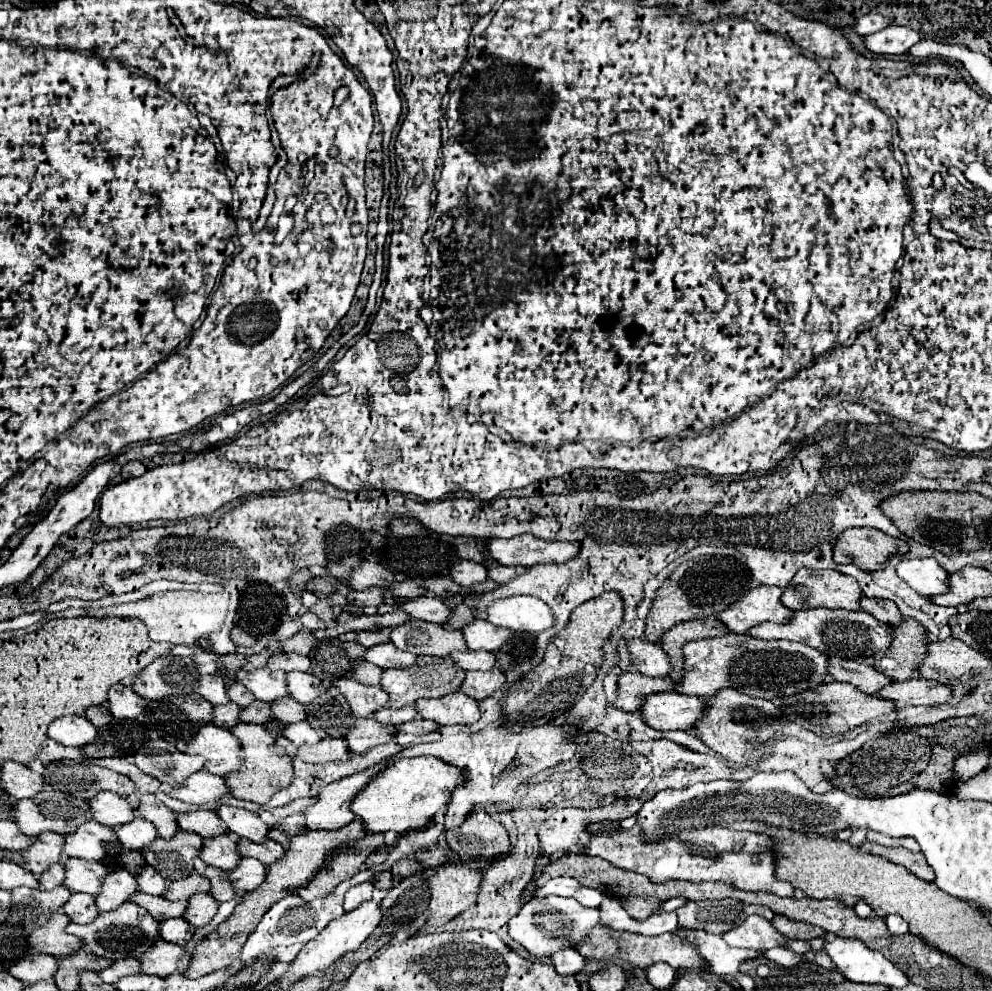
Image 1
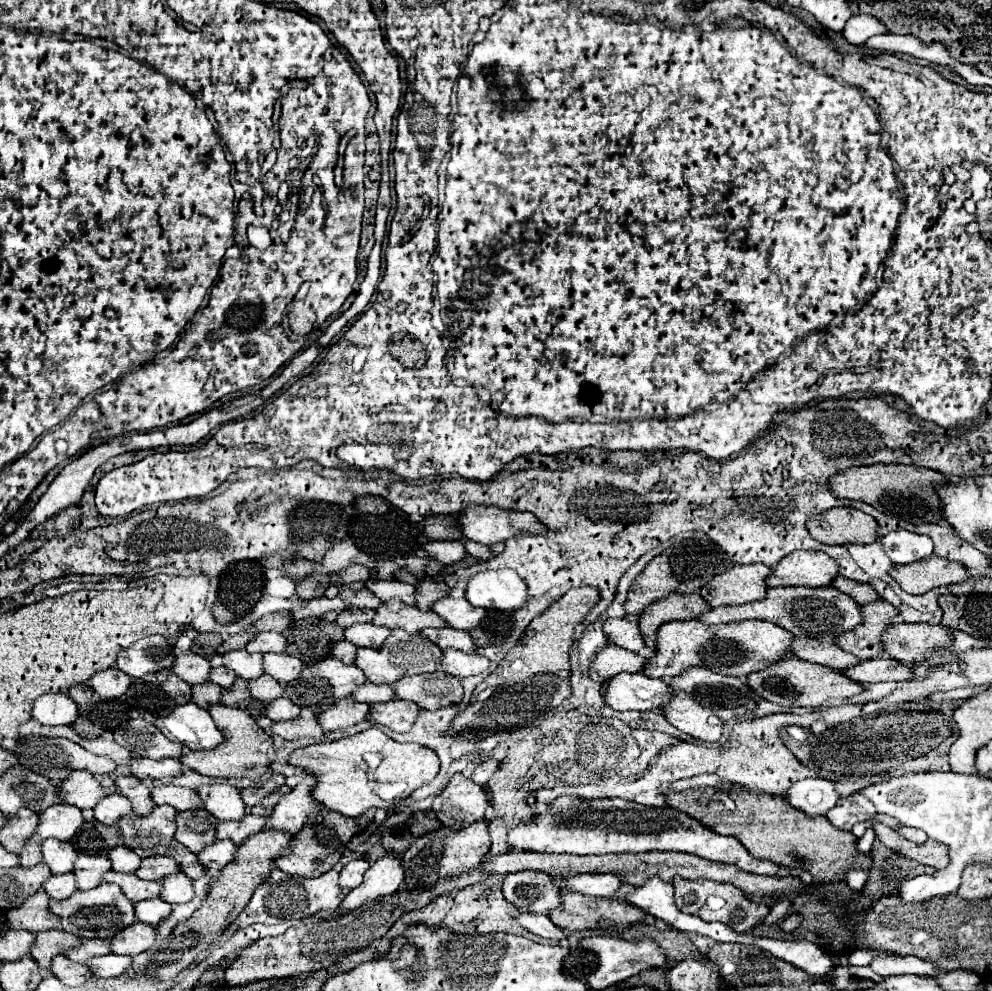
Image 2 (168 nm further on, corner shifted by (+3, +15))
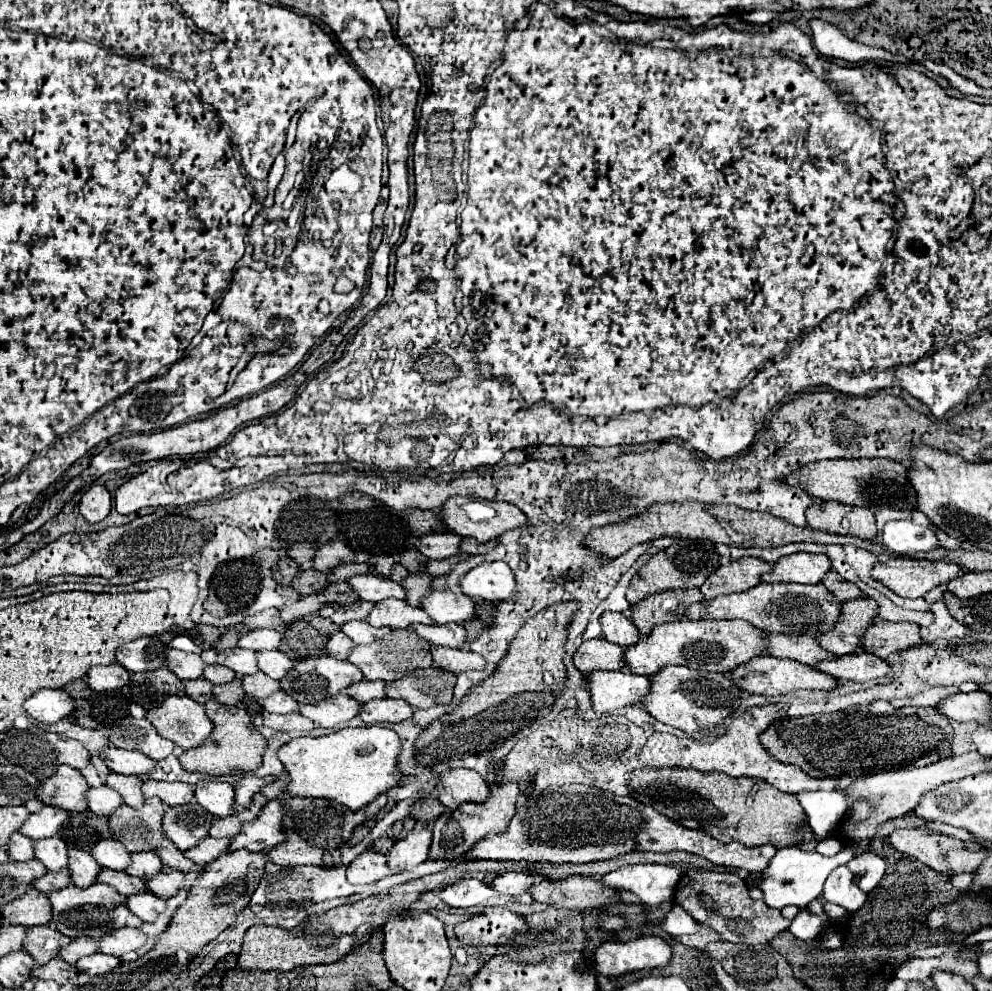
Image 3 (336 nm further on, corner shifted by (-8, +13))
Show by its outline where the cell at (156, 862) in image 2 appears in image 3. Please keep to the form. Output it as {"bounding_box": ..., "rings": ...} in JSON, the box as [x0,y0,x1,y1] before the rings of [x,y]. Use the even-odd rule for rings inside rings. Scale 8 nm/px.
{"bounding_box":[125,852,163,880],"rings":[[[133,852],[131,864],[127,866],[125,872],[131,876],[137,876],[141,880],[151,880],[161,870],[163,870],[163,864],[155,852]]]}

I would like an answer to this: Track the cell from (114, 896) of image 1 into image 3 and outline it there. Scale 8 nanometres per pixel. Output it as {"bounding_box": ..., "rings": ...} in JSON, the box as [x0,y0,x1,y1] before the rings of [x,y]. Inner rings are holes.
{"bounding_box":[69,848,101,888],"rings":[[[71,848],[69,850],[69,874],[71,874],[71,882],[79,888],[87,888],[95,882],[97,872],[101,870],[101,866],[91,858],[89,852],[79,850],[79,848]]]}

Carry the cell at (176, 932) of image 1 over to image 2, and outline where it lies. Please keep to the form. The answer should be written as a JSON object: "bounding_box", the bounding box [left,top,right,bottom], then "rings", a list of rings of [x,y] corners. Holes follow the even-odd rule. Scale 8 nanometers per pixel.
{"bounding_box":[136,898,172,926],"rings":[[[152,898],[152,900],[142,900],[136,902],[136,920],[158,926],[164,918],[168,918],[172,914],[172,906],[160,898]]]}

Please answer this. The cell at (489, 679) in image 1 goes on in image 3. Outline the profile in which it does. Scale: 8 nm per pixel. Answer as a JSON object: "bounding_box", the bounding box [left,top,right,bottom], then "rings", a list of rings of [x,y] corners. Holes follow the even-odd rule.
{"bounding_box":[431,646,485,674],"rings":[[[431,646],[433,662],[453,674],[465,672],[465,670],[481,670],[485,666],[485,660],[471,652],[471,650],[457,650],[457,648],[443,648],[443,646]]]}

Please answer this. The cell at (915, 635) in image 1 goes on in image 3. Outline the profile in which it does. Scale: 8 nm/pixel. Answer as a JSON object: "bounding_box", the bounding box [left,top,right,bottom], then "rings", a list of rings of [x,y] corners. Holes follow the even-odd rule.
{"bounding_box":[815,598,877,654],"rings":[[[871,598],[843,602],[843,610],[839,614],[839,622],[835,622],[835,628],[831,628],[827,634],[817,634],[815,640],[831,654],[853,654],[857,648],[861,648],[861,636],[875,618],[875,606],[877,604]]]}

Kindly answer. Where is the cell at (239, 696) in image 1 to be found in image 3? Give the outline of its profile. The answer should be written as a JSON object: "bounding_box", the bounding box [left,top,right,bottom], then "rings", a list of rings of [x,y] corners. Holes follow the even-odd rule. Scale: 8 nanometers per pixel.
{"bounding_box":[203,664,235,684],"rings":[[[213,664],[213,666],[205,666],[203,676],[205,676],[209,682],[213,682],[213,684],[223,684],[223,682],[231,682],[231,680],[235,678],[235,672],[233,672],[233,670],[227,670],[225,666]]]}

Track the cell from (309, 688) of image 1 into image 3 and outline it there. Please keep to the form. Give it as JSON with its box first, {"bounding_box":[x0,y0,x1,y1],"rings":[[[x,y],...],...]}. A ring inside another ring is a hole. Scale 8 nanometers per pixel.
{"bounding_box":[257,650,293,680],"rings":[[[261,650],[261,652],[257,652],[257,666],[269,678],[281,680],[293,668],[293,660],[289,660],[279,650]]]}

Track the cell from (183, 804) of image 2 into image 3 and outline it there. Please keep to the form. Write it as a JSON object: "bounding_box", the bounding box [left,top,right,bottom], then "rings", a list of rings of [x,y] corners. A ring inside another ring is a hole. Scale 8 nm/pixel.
{"bounding_box":[141,778,193,806],"rings":[[[145,778],[141,792],[145,794],[145,798],[151,796],[161,798],[167,806],[181,806],[193,800],[193,786],[183,782],[161,782],[153,778]]]}

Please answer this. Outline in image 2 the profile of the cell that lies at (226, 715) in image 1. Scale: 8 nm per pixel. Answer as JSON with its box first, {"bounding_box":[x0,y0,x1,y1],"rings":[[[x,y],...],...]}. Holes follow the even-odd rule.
{"bounding_box":[192,682,222,710],"rings":[[[214,682],[198,684],[192,688],[192,702],[204,710],[210,710],[212,706],[220,704],[220,696],[222,696],[222,688]]]}

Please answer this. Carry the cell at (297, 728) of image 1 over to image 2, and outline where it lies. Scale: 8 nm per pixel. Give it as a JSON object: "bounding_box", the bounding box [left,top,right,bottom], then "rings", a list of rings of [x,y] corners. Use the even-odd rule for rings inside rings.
{"bounding_box":[266,698,300,720],"rings":[[[278,698],[272,704],[266,706],[266,716],[276,720],[292,720],[300,714],[300,708],[296,704],[292,704],[292,700],[288,698]]]}

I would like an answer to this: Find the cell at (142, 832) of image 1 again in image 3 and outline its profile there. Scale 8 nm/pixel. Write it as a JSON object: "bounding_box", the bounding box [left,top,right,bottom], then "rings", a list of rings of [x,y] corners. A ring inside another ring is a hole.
{"bounding_box":[87,786,123,816],"rings":[[[97,786],[97,788],[89,788],[87,790],[87,806],[93,814],[101,814],[101,816],[109,816],[113,814],[119,806],[123,804],[121,796],[111,790],[109,786]]]}

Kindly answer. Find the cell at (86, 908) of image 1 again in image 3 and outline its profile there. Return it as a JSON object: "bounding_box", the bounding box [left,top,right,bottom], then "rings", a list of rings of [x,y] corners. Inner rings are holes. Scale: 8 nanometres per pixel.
{"bounding_box":[33,868,71,894],"rings":[[[63,868],[63,870],[57,870],[57,872],[47,872],[45,876],[37,878],[33,882],[33,888],[37,888],[39,892],[47,894],[51,890],[59,890],[63,886],[69,886],[71,884],[71,878],[69,878],[69,870]]]}

